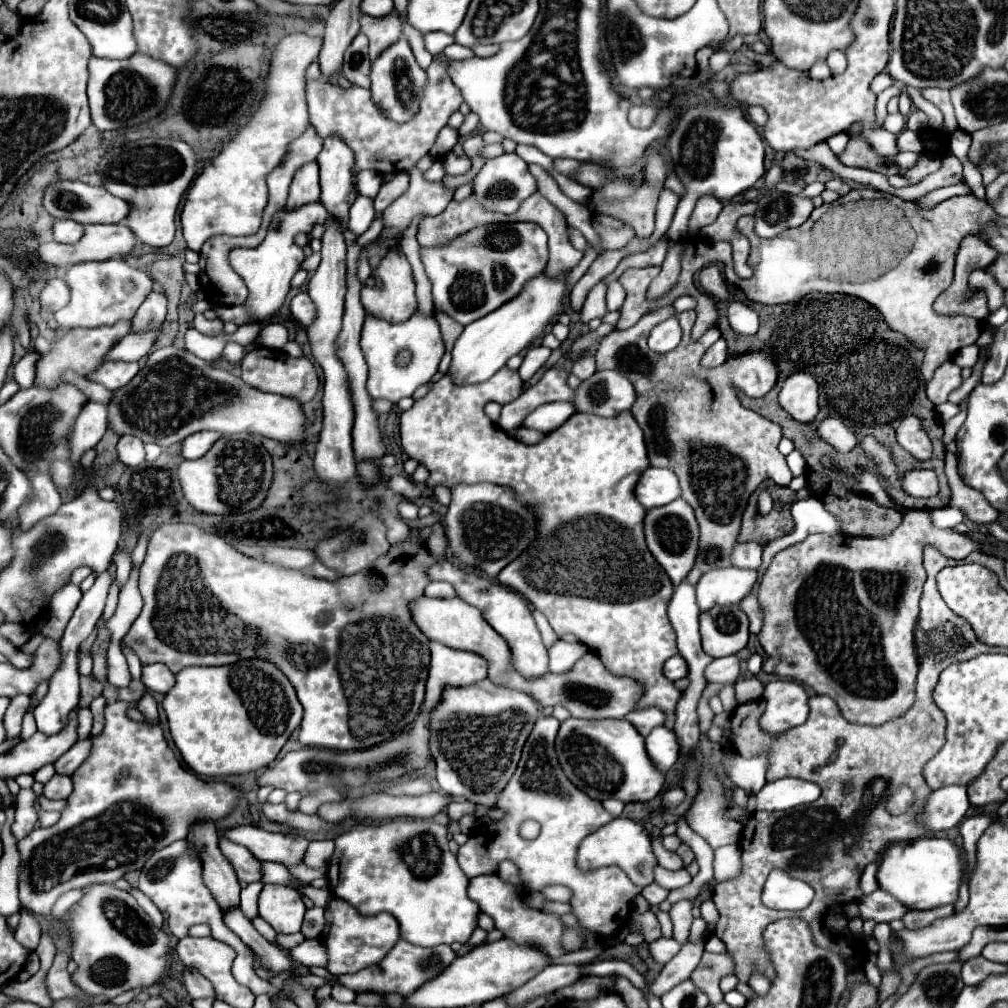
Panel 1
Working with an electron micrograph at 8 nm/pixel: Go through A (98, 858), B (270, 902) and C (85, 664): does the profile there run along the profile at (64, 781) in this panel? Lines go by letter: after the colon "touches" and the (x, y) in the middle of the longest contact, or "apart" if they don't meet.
A: touches (73, 786)
B: apart
C: apart

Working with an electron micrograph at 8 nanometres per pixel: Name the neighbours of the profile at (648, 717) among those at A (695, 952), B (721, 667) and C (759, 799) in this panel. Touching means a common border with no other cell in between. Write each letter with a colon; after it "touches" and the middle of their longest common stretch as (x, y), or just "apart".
A: apart
B: apart
C: apart

